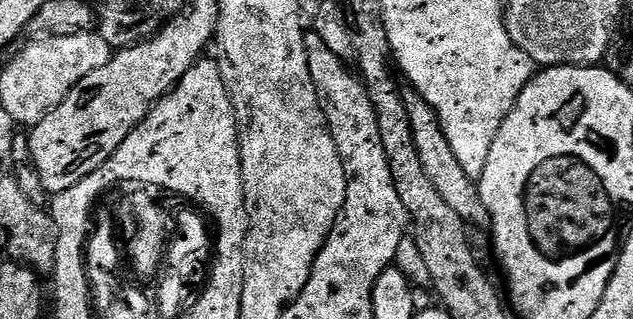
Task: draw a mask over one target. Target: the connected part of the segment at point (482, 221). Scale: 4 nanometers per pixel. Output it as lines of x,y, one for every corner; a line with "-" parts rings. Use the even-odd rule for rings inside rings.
413,91
403,92
404,107
408,107
408,115
412,119
412,137
416,143
416,151
420,151
420,164
424,167
424,175
436,187
436,191
456,215
466,222
467,226
489,226
490,216
488,207
480,199
478,182
466,174
464,167
460,167
460,159
456,159
452,151
452,143
448,143
448,135
444,135
444,127
438,119
438,113
425,101
419,93

